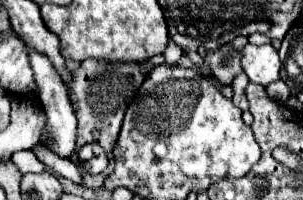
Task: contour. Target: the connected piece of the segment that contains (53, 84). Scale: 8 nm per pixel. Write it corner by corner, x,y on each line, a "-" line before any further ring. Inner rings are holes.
27,48
27,54
29,54
29,62
31,62
31,68
33,68
33,76
35,76
35,82
37,82
37,92
39,92
39,100
41,100
41,106
47,114
47,126
43,130
43,136
41,140
47,144
49,150
53,150
55,154
63,156
63,158
69,158
73,152
75,152
75,128
77,128
77,118
75,118
75,112
71,108
71,102
69,102
69,94
67,94
67,88
63,84
63,80
59,78
57,70
53,68
51,60
47,60
47,56
39,54
37,50
33,48

